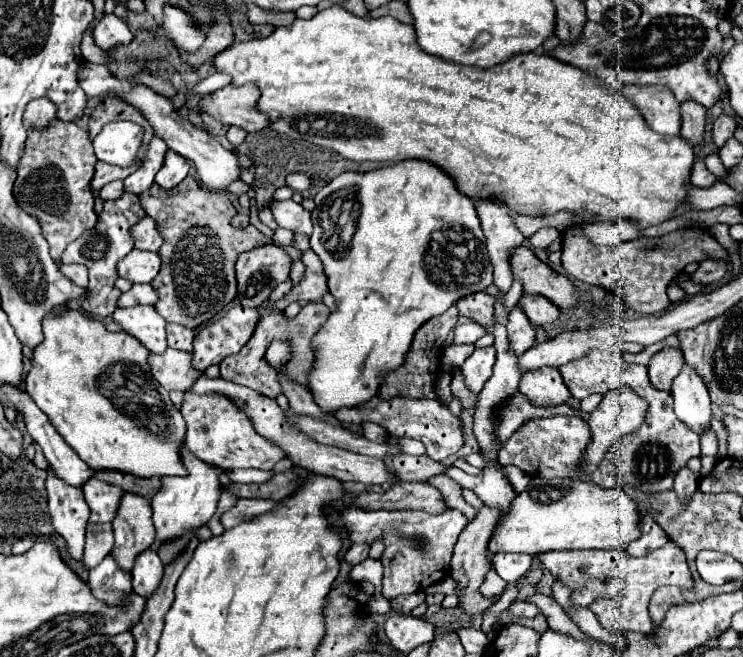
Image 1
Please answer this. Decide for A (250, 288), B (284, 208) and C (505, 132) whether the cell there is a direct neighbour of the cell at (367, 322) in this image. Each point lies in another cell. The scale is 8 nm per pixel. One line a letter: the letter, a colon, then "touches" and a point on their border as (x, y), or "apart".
A: apart
B: touches (312, 224)
C: touches (442, 171)

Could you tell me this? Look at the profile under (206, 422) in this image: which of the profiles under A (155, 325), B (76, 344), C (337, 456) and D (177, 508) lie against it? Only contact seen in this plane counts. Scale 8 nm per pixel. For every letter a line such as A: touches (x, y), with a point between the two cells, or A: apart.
A: apart
B: touches (185, 426)
C: touches (247, 414)
D: touches (202, 460)

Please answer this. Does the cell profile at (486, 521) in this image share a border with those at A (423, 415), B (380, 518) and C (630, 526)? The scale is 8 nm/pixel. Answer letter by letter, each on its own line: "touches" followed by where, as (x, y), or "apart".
A: apart
B: touches (454, 546)
C: touches (491, 537)

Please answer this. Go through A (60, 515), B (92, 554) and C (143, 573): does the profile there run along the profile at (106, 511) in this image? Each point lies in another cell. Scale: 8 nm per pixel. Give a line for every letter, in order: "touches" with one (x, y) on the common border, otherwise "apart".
A: touches (85, 504)
B: touches (99, 523)
C: apart

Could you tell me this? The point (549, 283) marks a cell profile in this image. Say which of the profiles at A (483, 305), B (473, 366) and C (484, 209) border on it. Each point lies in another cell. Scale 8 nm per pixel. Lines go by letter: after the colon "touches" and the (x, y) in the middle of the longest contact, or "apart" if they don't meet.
A: apart
B: apart
C: touches (509, 263)

